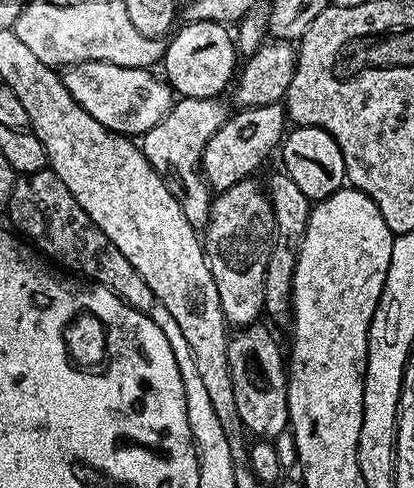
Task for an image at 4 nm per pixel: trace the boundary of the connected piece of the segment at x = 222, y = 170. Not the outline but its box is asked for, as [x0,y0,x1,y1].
[201,102,287,192]

